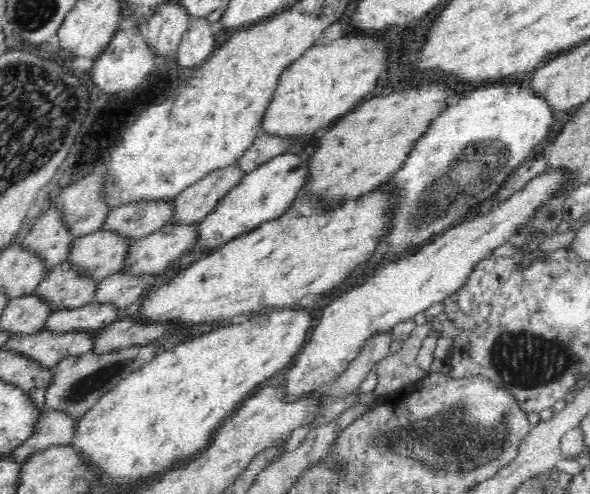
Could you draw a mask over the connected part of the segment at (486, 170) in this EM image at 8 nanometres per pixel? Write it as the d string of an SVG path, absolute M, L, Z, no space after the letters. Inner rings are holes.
M519 79L509 83L485 82L479 89L451 103L431 123L423 137L415 143L405 165L391 179L394 183L401 184L405 190L405 199L402 209L398 211L394 230L386 239L391 254L401 252L412 244L421 245L433 235L462 220L470 207L491 198L515 168L526 160L533 159L534 154L549 142L549 133L557 111L543 93L537 92L530 83L529 86L523 87L523 82Z

